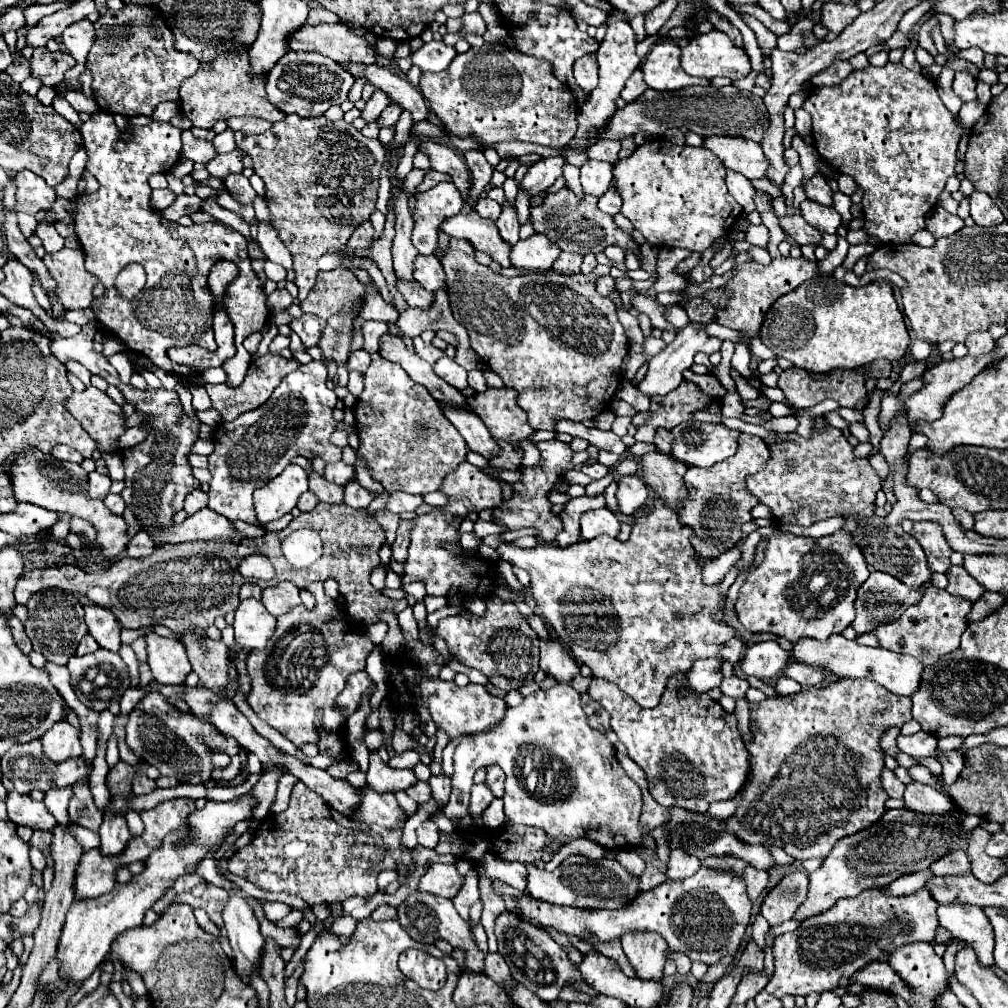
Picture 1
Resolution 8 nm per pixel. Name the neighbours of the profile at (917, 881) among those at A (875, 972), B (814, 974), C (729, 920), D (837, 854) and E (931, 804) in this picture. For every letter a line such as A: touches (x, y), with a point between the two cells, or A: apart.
A: apart
B: touches (899, 895)
C: apart
D: touches (904, 875)
E: apart

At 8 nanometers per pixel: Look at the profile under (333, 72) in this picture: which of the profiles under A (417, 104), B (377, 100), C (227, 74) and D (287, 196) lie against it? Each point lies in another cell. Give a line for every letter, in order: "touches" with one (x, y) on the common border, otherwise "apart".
A: touches (347, 70)
B: apart
C: touches (270, 100)
D: touches (304, 117)

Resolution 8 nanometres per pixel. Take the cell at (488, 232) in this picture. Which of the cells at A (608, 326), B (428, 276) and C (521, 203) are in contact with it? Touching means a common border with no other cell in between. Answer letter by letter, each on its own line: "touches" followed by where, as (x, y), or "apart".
A: touches (465, 238)
B: apart
C: apart

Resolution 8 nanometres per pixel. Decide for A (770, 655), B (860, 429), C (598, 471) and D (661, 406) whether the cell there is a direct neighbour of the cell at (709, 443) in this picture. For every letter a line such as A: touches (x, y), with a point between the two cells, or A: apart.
A: apart
B: apart
C: apart
D: touches (681, 422)

